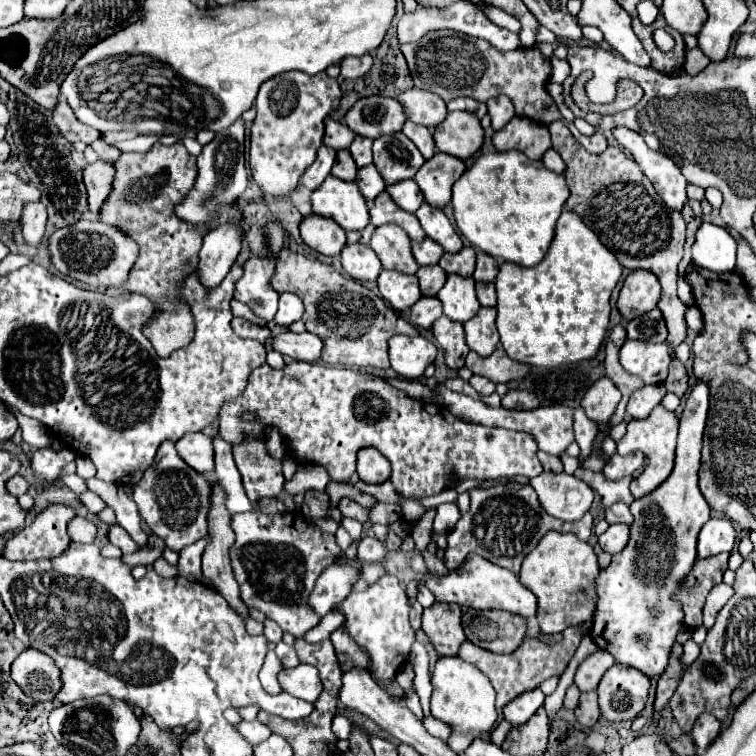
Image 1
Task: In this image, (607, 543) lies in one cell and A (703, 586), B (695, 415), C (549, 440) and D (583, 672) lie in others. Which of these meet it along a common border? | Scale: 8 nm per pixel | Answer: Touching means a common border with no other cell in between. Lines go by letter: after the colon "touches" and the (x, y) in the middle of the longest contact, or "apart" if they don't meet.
A: apart
B: touches (626, 542)
C: apart
D: apart

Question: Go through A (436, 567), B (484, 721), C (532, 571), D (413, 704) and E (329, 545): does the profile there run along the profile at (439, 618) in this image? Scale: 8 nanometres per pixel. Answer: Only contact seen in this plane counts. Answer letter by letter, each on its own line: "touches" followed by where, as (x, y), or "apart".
A: apart
B: touches (448, 656)
C: apart
D: apart
E: apart

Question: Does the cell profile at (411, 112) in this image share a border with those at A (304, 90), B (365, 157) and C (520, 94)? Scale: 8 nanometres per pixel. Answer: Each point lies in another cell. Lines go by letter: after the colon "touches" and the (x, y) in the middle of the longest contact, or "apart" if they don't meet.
A: apart
B: apart
C: touches (431, 92)

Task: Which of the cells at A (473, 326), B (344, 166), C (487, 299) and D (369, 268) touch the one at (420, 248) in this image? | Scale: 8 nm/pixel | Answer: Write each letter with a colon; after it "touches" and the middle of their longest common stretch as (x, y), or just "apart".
A: apart
B: apart
C: apart
D: apart

